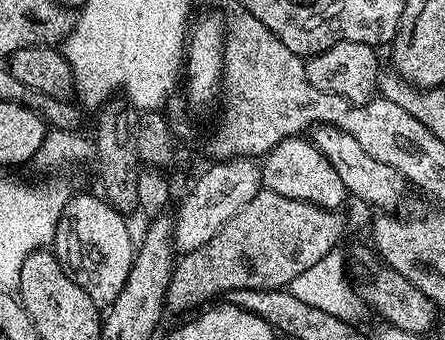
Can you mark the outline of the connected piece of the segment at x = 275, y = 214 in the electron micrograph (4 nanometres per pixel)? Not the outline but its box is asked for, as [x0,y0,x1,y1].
[165,188,345,311]

